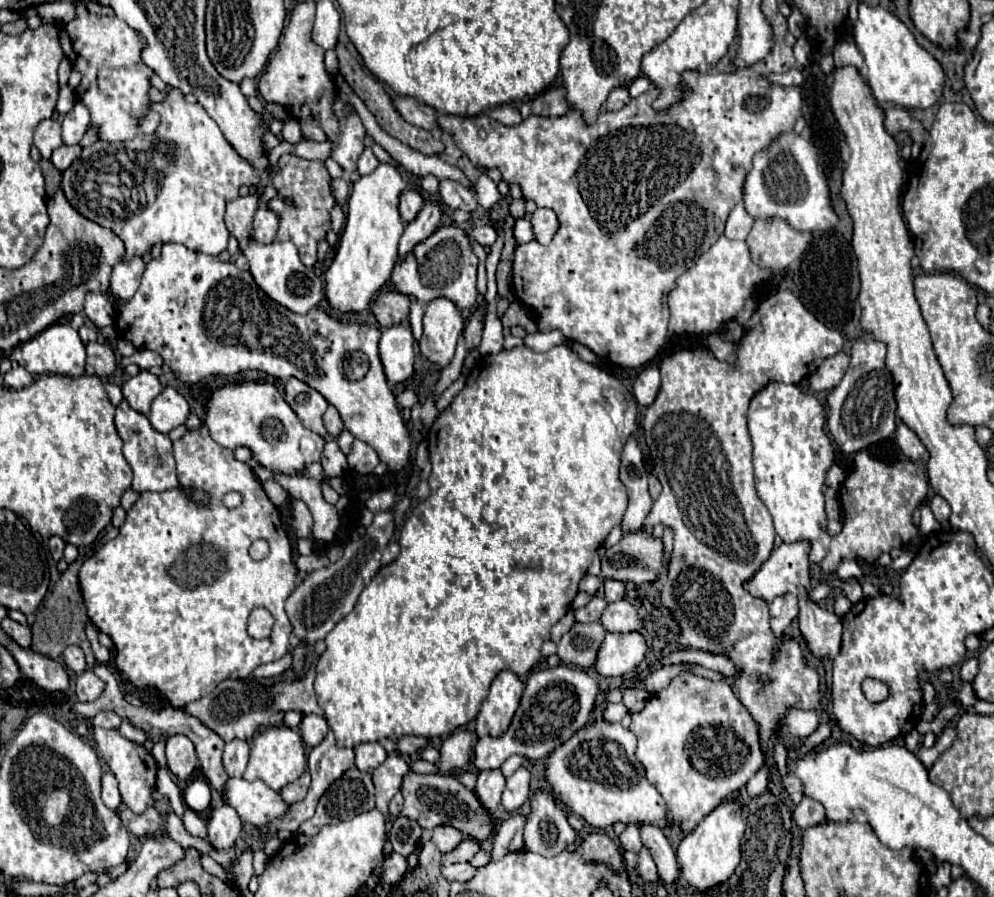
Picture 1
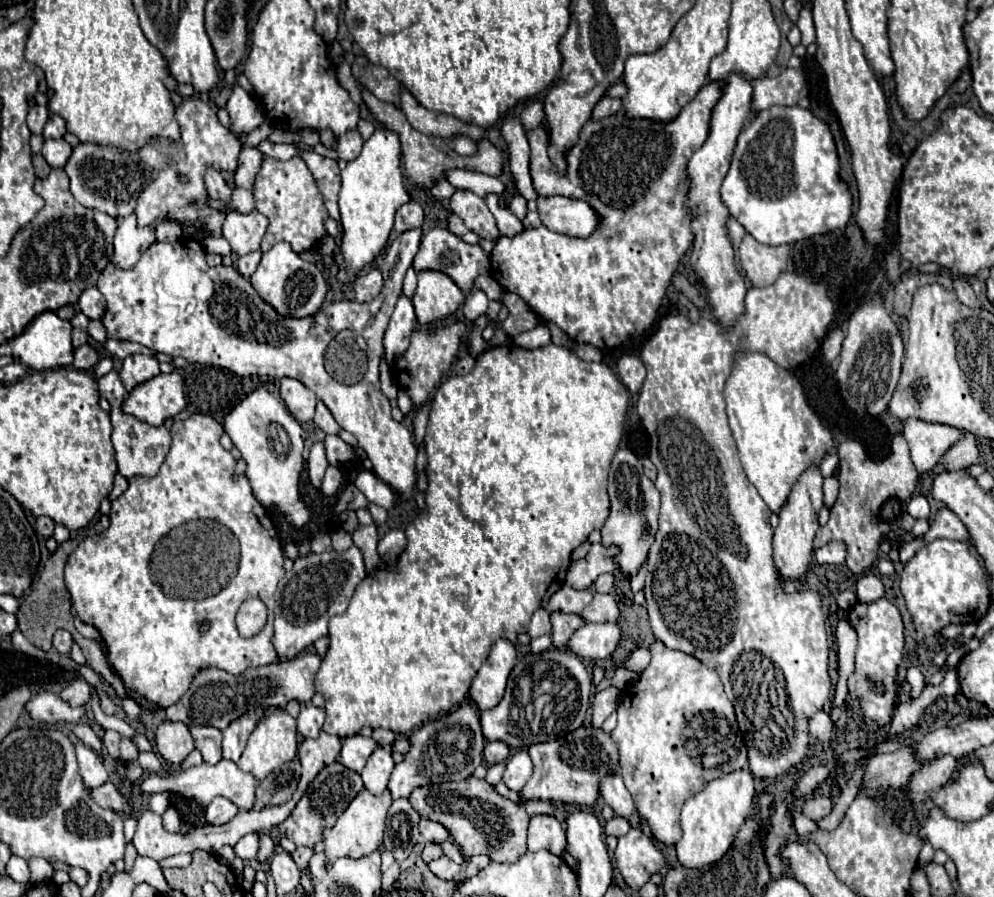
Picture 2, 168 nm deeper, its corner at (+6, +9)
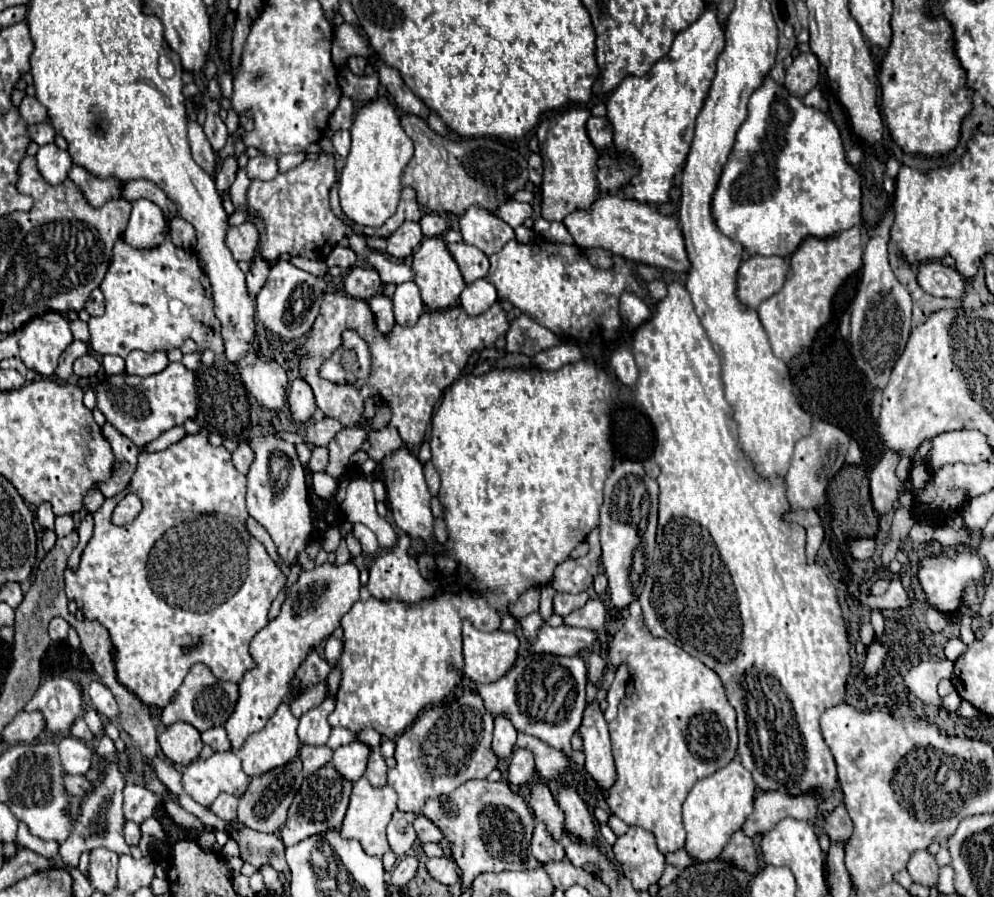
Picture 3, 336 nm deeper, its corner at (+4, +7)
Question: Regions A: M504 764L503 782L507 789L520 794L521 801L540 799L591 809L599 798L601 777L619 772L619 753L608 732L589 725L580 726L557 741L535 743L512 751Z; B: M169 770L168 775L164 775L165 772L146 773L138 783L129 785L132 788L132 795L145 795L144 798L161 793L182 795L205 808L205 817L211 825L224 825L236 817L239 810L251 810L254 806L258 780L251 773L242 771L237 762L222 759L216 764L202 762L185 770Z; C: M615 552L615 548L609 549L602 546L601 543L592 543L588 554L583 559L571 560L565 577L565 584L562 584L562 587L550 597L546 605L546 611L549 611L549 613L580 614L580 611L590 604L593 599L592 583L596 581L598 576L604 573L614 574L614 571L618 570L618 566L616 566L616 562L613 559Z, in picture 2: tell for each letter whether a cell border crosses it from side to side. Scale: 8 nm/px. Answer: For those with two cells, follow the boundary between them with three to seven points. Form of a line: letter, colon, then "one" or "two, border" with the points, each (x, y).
A: two, border (527, 748), (527, 753), (531, 758), (532, 772), (520, 793)
B: two, border (204, 807), (216, 796), (221, 795), (229, 798), (239, 809)
C: two, border (565, 584), (578, 589), (591, 588)

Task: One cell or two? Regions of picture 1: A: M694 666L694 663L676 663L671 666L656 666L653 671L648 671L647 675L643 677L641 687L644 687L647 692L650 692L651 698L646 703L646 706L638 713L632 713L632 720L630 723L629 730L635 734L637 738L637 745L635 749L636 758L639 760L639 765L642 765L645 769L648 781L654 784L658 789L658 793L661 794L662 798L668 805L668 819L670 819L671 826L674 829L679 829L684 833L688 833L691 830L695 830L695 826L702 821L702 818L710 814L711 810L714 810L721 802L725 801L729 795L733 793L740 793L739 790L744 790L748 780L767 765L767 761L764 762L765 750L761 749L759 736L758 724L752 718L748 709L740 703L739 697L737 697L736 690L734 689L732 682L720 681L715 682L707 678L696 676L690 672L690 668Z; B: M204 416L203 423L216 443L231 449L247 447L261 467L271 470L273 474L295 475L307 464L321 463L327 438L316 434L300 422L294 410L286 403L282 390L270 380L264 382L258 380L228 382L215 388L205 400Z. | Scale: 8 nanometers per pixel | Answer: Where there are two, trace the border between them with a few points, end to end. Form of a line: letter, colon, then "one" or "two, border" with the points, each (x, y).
A: two, border (689, 672), (684, 671), (680, 673), (666, 687), (655, 691), (651, 695)
B: one

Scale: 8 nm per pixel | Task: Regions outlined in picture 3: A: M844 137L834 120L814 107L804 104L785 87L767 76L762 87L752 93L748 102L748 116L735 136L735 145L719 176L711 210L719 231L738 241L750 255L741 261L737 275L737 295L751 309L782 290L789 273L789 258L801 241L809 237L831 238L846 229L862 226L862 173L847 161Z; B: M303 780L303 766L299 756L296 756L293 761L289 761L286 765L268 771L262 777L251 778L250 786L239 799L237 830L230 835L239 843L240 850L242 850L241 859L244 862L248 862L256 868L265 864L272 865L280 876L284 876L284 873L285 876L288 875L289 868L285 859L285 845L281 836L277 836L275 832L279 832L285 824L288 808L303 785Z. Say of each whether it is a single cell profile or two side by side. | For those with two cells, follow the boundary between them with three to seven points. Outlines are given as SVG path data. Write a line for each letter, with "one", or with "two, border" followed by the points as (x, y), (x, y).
A: two, border (750, 256), (755, 253), (781, 255), (787, 259)
B: two, border (236, 822), (242, 822), (253, 830), (274, 834)

